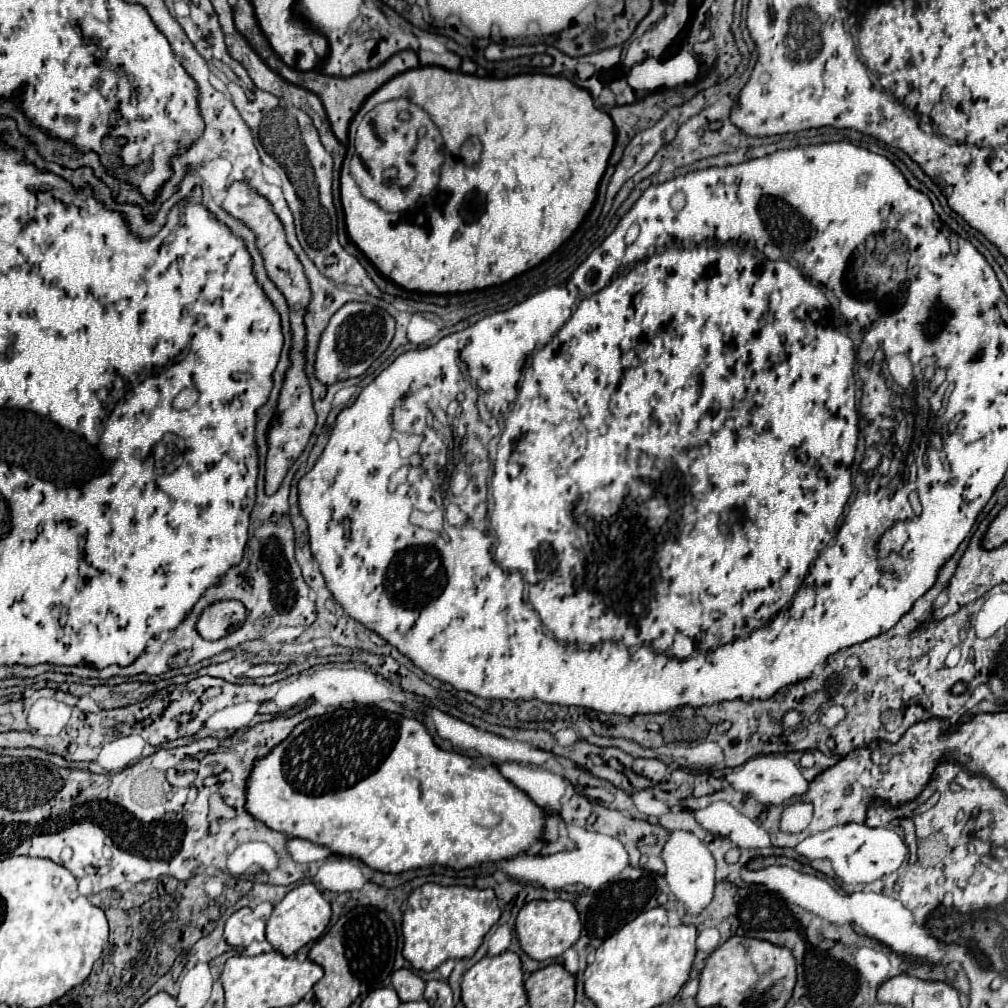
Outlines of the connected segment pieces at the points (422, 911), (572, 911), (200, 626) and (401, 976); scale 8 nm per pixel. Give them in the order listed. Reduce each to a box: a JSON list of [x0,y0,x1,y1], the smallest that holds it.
[[402,884,500,970],[516,900,580,960],[196,600,246,640],[392,968,426,1002]]

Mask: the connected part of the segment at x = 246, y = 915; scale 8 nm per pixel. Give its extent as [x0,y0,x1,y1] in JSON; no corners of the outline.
[224,908,264,948]

